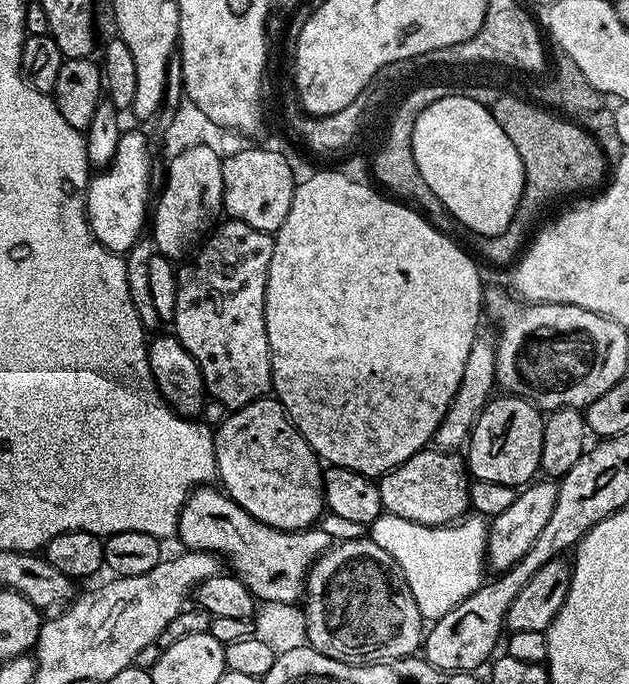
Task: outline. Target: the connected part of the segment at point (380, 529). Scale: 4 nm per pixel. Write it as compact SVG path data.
M381 514L370 526L370 539L378 546L382 546L382 550L386 550L386 554L390 554L390 558L394 558L399 564L410 586L410 594L416 596L416 605L421 617L431 622L442 618L442 614L446 614L454 606L458 606L458 602L470 598L470 594L480 589L485 579L484 572L486 573L485 549L488 546L488 525L489 521L485 517L475 514L465 515L455 524L444 524L440 529L425 524L415 524L406 518Z

